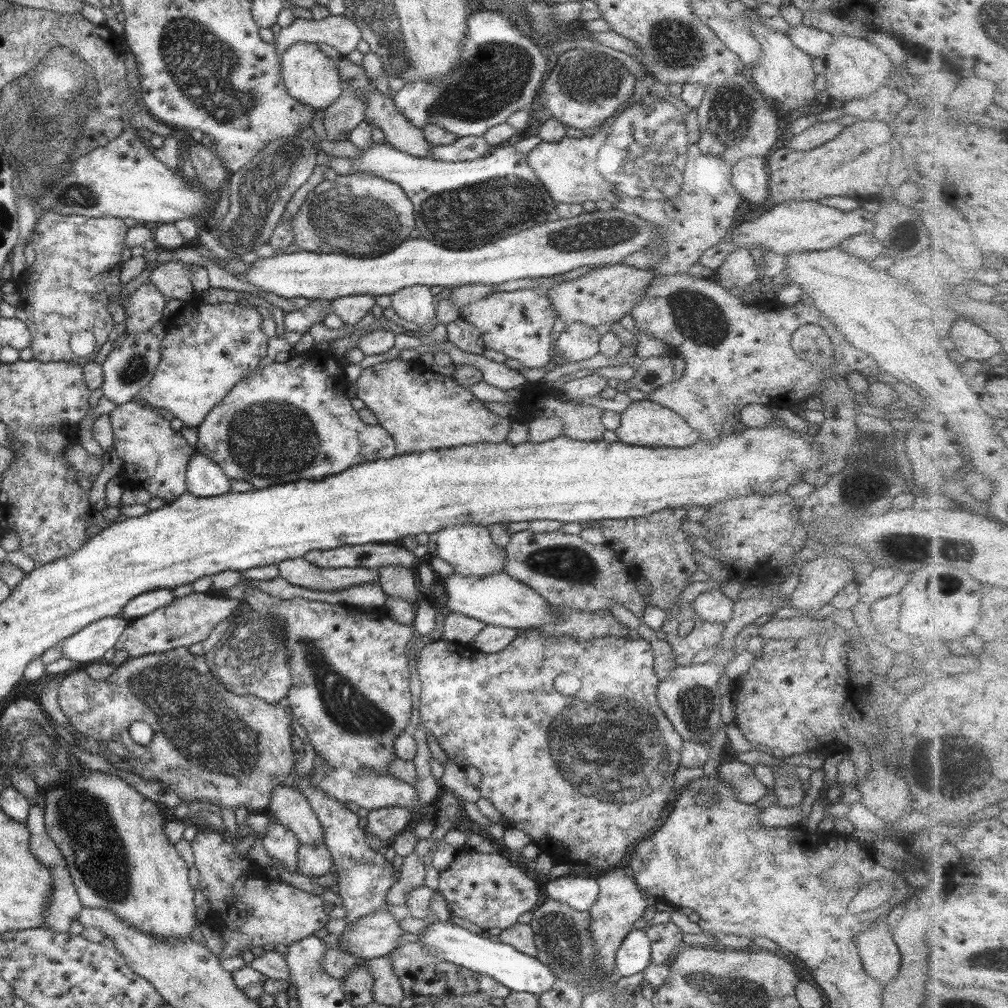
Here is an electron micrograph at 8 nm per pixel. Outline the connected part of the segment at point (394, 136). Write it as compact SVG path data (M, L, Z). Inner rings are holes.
M372 89L368 93L365 122L377 126L390 143L400 152L410 153L418 158L432 156L432 144L423 136L423 130L415 128L396 108L392 97Z

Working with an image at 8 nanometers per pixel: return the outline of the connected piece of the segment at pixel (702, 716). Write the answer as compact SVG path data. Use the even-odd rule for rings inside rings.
M690 662L678 664L668 678L660 680L658 684L657 699L666 718L671 722L676 732L684 741L708 744L713 734L718 732L720 726L720 695L718 680L723 676L725 667L716 663Z

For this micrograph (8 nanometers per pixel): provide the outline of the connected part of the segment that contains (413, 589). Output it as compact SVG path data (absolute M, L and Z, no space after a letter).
M382 566L380 573L380 586L389 598L399 599L414 604L417 599L417 589L420 587L414 571L406 566Z

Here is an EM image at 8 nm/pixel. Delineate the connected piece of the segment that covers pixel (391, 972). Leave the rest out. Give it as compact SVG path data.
M389 956L363 961L363 967L369 971L374 980L373 994L375 1003L400 1007L405 995Z

